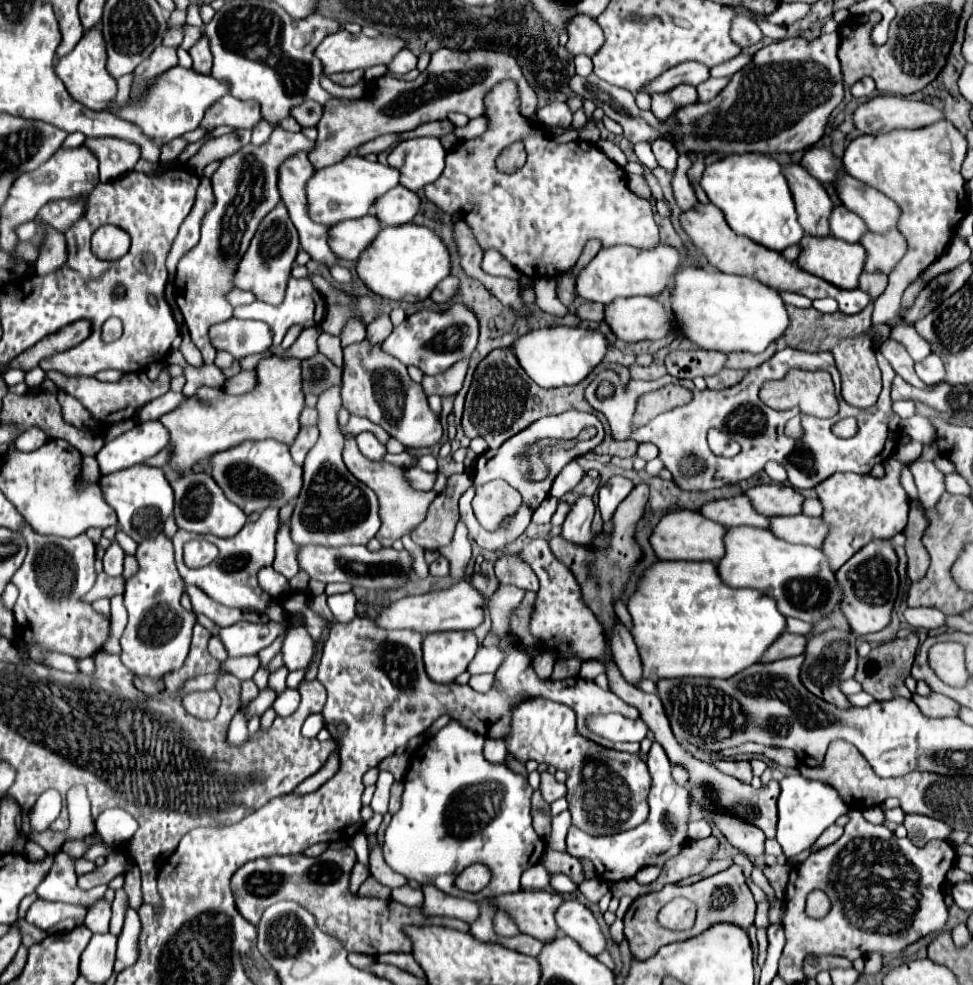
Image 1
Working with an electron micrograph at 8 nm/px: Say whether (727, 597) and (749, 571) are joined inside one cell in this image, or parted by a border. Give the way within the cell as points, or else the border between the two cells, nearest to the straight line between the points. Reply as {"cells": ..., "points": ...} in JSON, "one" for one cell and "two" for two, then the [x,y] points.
{"cells":"two","points":[[717,563],[716,568],[718,569],[720,580],[723,580],[730,588],[756,589],[766,596],[771,596],[776,600],[780,614],[787,618]]}

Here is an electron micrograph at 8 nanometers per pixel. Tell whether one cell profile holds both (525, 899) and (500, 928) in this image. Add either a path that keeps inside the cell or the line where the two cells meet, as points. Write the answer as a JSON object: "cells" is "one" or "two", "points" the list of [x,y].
{"cells":"two","points":[[497,911],[504,911],[506,914],[508,914],[508,916],[516,923],[516,926],[518,927],[518,930],[521,933]]}

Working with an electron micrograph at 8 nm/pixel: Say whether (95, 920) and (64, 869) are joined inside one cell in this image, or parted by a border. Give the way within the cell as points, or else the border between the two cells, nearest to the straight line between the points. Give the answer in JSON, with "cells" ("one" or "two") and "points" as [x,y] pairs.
{"cells":"two","points":[[88,911],[90,910],[90,908],[92,908],[93,905],[95,905],[95,903],[98,903],[101,899],[104,899]]}

